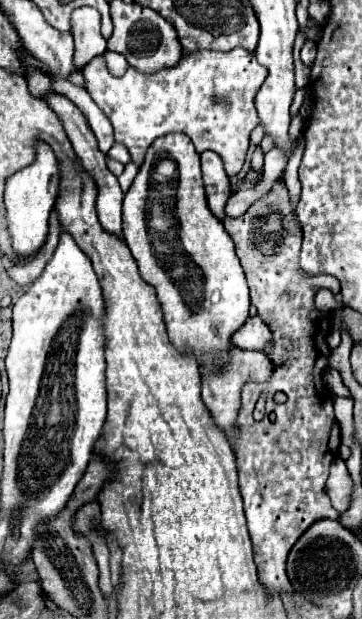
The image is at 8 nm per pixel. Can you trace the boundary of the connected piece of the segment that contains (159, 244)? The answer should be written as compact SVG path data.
M164 134L150 144L150 150L146 152L146 158L122 202L122 232L124 242L138 264L140 276L156 290L172 344L180 350L186 346L192 348L200 360L224 358L224 348L230 344L232 334L248 318L248 284L230 234L206 206L200 154L194 150L194 144L186 134Z

